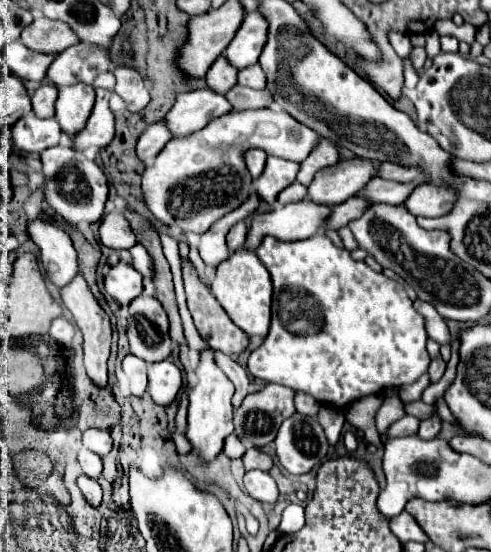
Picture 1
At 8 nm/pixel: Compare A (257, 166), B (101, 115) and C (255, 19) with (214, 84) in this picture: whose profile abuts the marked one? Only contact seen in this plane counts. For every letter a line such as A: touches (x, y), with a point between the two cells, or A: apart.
A: apart
B: apart
C: touches (229, 63)

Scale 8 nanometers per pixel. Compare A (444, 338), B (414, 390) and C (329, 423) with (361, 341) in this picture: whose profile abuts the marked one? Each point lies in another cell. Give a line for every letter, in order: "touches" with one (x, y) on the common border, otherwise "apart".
A: touches (423, 318)
B: touches (415, 380)
C: touches (333, 408)

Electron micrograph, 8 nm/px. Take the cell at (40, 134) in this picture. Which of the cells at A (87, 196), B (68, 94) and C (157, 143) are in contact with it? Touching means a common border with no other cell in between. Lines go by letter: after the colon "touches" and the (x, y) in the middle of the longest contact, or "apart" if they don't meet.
A: touches (52, 146)
B: touches (61, 127)
C: apart

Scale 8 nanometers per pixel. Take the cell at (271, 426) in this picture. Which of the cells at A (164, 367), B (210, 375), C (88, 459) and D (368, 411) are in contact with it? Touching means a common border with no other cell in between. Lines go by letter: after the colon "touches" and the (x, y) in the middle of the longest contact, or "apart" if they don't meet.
A: apart
B: touches (233, 421)
C: apart
D: apart

